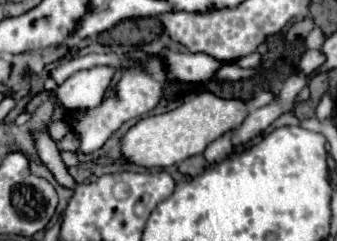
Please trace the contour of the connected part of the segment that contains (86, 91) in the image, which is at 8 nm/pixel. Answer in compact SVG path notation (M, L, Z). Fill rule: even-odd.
M94 66L90 70L80 70L58 86L56 90L58 102L68 110L94 108L110 90L112 76L114 76L112 66Z

